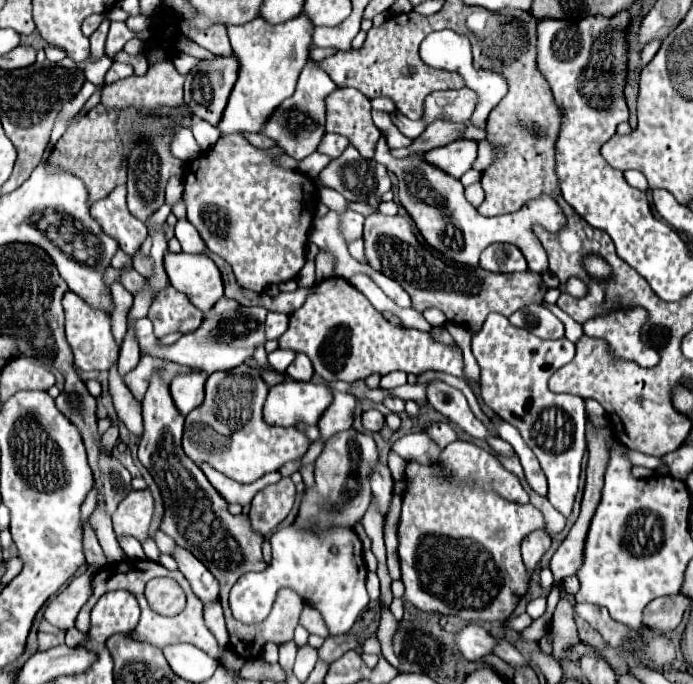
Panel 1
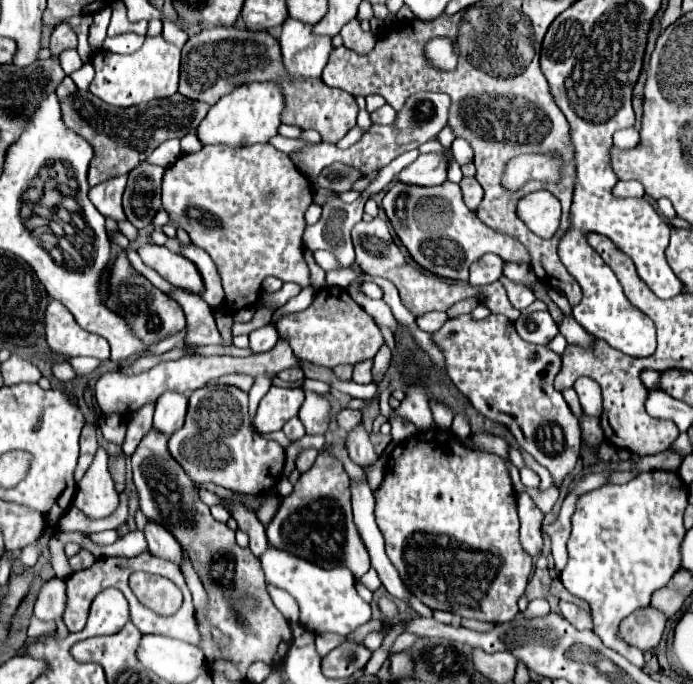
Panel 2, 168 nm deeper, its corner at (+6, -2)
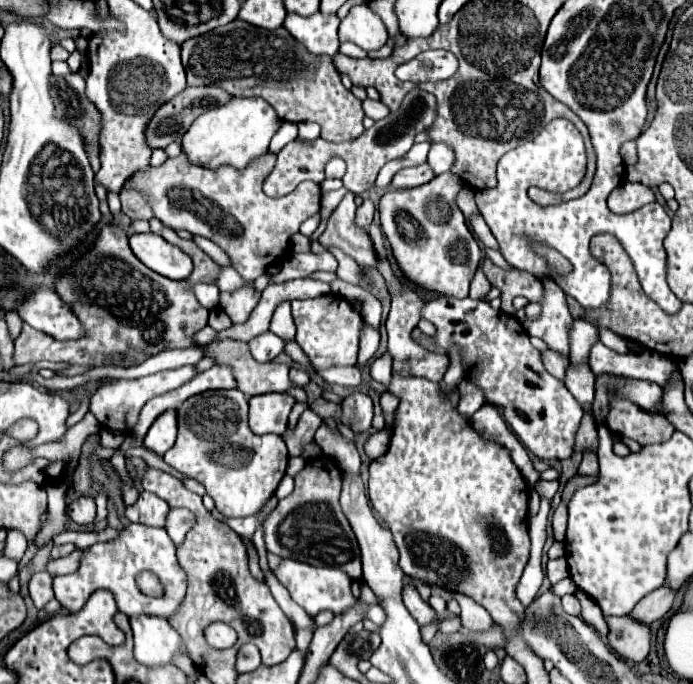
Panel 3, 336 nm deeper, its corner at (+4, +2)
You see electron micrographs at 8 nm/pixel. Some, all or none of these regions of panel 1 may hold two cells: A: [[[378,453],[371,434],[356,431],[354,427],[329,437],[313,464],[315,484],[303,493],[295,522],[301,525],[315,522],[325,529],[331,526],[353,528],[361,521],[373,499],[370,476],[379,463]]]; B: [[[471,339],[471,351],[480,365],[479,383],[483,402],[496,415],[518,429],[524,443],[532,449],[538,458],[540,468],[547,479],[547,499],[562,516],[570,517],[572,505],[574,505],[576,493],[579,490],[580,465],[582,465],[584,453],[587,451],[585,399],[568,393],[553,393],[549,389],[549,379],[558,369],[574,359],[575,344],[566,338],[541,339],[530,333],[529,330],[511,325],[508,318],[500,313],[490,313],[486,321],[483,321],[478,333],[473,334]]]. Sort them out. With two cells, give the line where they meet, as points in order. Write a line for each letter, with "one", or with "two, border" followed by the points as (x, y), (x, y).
A: one
B: one

